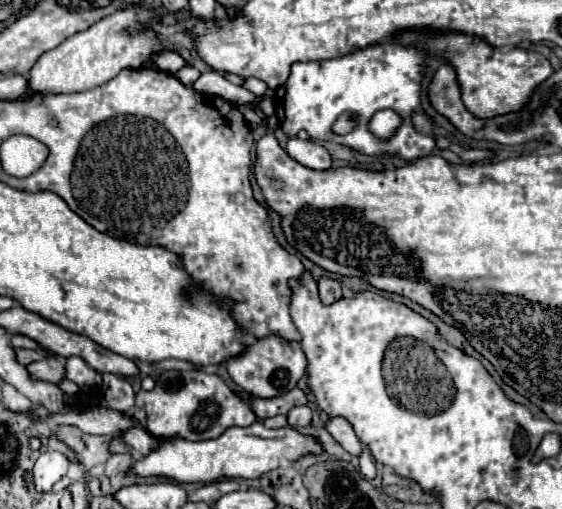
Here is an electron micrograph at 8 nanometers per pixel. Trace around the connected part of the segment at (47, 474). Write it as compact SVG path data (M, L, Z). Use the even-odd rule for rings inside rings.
M44 451L34 463L34 485L36 491L48 493L56 481L60 481L70 467L70 459L60 451Z

